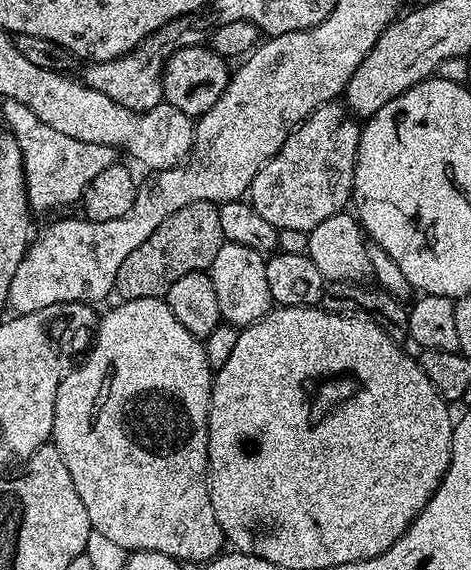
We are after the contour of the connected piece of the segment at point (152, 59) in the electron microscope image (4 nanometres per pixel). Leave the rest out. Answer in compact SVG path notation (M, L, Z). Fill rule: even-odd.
M184 17L169 21L161 29L157 29L148 39L138 43L128 55L110 59L104 63L91 63L81 74L82 82L88 87L97 89L97 93L105 93L105 97L113 97L117 105L125 105L130 111L148 111L164 102L163 70L167 64L169 52L180 51L186 47L198 47L208 38L209 31L203 17Z

